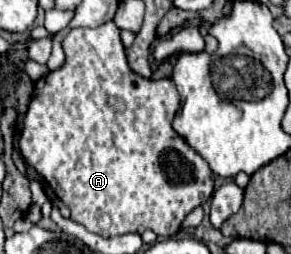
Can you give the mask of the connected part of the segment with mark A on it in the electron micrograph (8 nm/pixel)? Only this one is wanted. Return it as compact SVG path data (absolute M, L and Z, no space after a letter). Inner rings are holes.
M107 21L107 23L103 23L99 27L93 27L93 29L73 29L63 39L63 49L65 49L63 67L47 73L45 77L41 77L35 83L35 91L31 95L31 103L29 103L29 109L27 109L27 115L25 115L23 133L21 133L21 139L19 139L19 149L21 149L23 159L31 167L35 167L37 173L43 175L43 179L53 187L55 195L71 209L71 219L85 225L85 229L89 229L89 225L97 225L95 233L99 233L103 237L117 237L117 235L131 233L131 231L143 233L145 229L153 229L161 237L175 237L179 233L181 223L187 217L187 213L191 213L195 207L205 203L213 193L213 173L211 173L209 165L171 127L171 121L173 121L173 117L175 117L175 113L181 105L181 97L179 97L177 87L173 85L171 79L157 79L157 81L155 79L145 79L145 77L141 77L141 75L137 75L129 69L127 59L125 59L125 49L123 49L123 43L121 43L121 29L113 21ZM99 213L109 213L111 221L105 229L99 227Z

